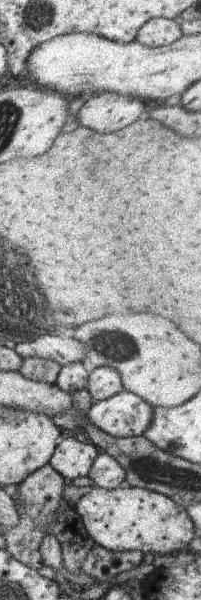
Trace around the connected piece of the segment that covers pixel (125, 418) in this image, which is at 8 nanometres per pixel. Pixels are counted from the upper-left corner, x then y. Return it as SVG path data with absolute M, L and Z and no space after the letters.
M122 390L118 395L94 402L86 419L117 438L142 436L153 423L154 406L139 395Z

